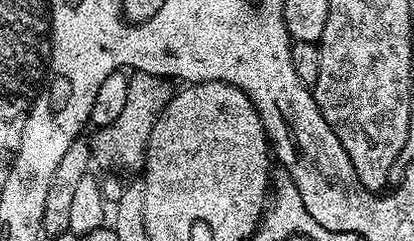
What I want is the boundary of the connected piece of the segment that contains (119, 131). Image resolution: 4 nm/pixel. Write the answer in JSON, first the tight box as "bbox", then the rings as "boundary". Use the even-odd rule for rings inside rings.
{"bbox":[90,72,174,175],"boundary":[[[133,72],[128,78],[128,90],[126,91],[126,107],[118,115],[118,119],[114,119],[108,125],[99,126],[95,130],[96,134],[91,134],[90,144],[92,147],[92,156],[95,164],[105,165],[108,171],[116,171],[121,174],[132,173],[128,175],[136,175],[144,168],[144,153],[148,149],[148,140],[150,139],[150,131],[154,127],[154,123],[158,119],[160,112],[168,106],[174,92],[174,85],[171,80],[162,77],[151,77],[148,73]]]}

